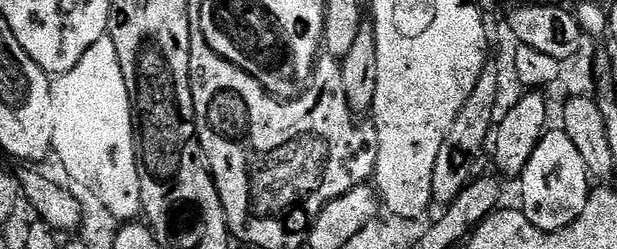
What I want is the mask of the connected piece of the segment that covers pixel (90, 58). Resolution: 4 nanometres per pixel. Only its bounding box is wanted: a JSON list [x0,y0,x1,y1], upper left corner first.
[50,35,141,222]

